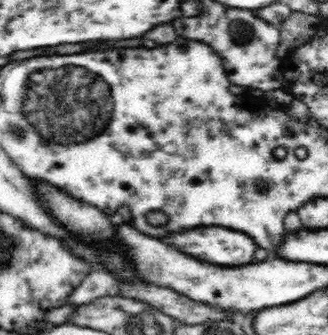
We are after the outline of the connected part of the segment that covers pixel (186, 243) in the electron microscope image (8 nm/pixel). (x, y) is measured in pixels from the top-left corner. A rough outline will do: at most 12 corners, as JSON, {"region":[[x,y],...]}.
{"region":[[199,227],[163,241],[201,261],[247,265],[249,235]]}

